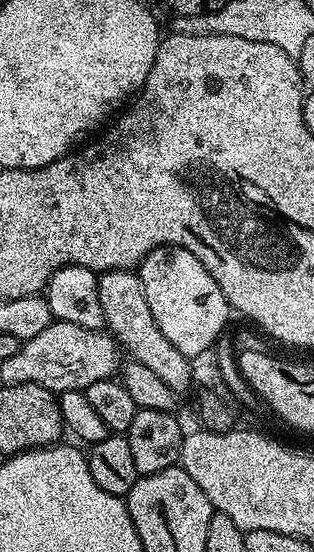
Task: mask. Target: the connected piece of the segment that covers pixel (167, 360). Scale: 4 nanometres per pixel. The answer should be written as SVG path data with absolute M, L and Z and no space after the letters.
M136 270L106 271L98 278L99 303L103 305L105 327L117 340L122 352L132 362L147 365L147 369L163 381L172 391L184 393L193 383L193 367L190 356L179 353L167 337L163 337L163 329L155 325L155 316L151 313L151 305L147 305L147 293L143 293L143 281Z

